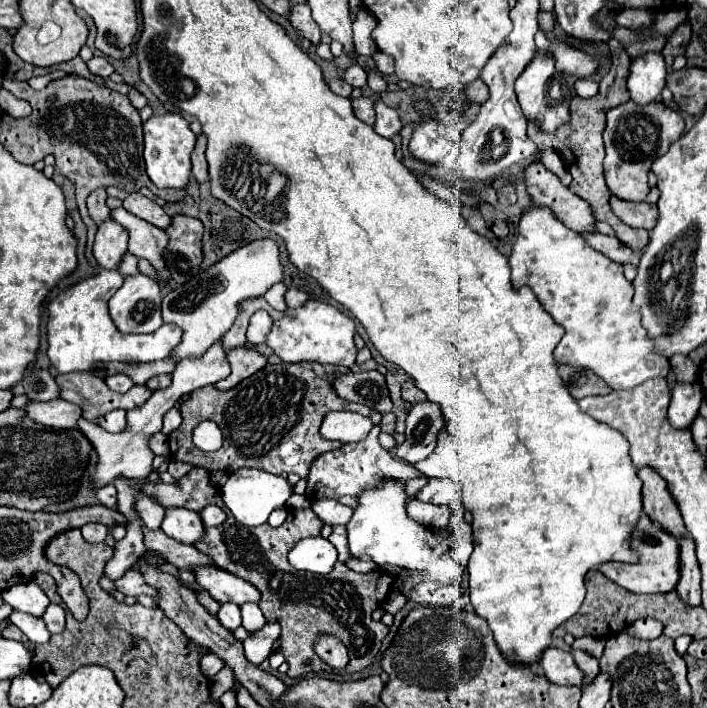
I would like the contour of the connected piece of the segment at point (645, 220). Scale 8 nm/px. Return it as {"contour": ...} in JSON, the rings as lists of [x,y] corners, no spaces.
{"contour":[[[611,197],[611,209],[613,213],[623,221],[629,223],[629,227],[643,227],[649,229],[657,223],[657,205],[651,203],[631,203],[631,201],[623,201],[619,197]]]}

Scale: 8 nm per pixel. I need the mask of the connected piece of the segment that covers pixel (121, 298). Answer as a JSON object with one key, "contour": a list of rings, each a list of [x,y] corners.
{"contour":[[[137,273],[125,277],[121,289],[109,299],[109,315],[121,333],[153,333],[161,321],[161,287]]]}

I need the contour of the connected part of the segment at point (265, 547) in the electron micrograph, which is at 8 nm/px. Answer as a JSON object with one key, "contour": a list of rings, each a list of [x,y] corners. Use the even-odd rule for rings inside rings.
{"contour":[[[289,509],[287,519],[281,527],[271,527],[263,523],[259,527],[237,525],[235,517],[227,513],[225,523],[219,527],[207,527],[201,541],[195,543],[197,549],[209,553],[215,565],[249,581],[261,591],[261,611],[267,621],[281,621],[281,637],[275,641],[275,649],[285,655],[289,663],[289,677],[301,677],[307,673],[327,673],[327,667],[309,667],[309,661],[317,661],[313,653],[313,635],[333,633],[349,649],[347,675],[367,667],[379,653],[381,641],[389,633],[389,627],[375,623],[371,613],[375,607],[387,599],[391,585],[395,581],[393,573],[381,573],[381,569],[369,571],[365,575],[353,573],[344,563],[336,562],[333,571],[325,577],[315,573],[297,573],[287,563],[287,551],[293,541],[303,537],[319,536],[323,521],[313,513],[313,509]],[[341,609],[349,609],[341,619]]]}

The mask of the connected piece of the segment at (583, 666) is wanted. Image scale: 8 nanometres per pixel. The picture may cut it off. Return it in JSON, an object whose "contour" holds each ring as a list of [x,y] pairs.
{"contour":[[[571,651],[577,667],[583,671],[583,685],[589,685],[595,681],[595,677],[601,673],[599,669],[599,661],[595,657],[589,657],[585,651]]]}

